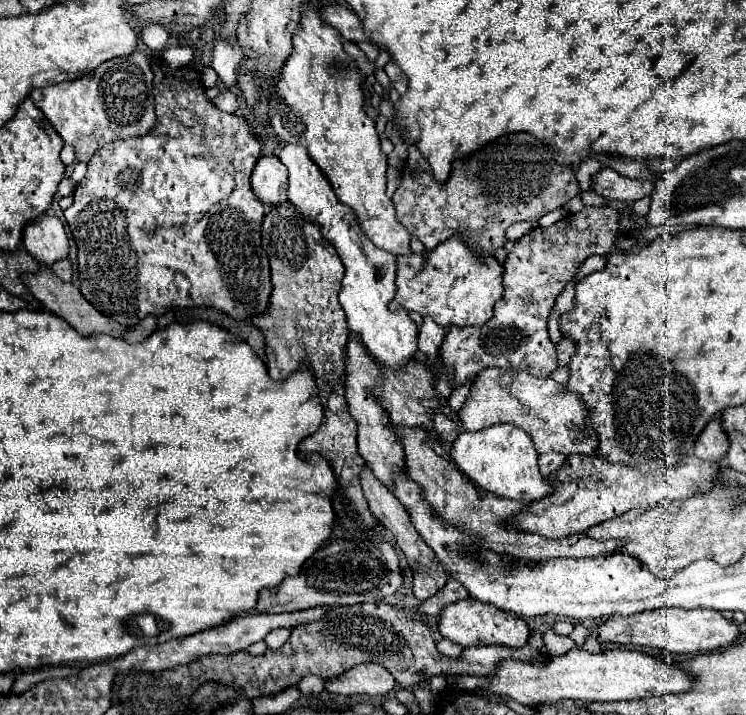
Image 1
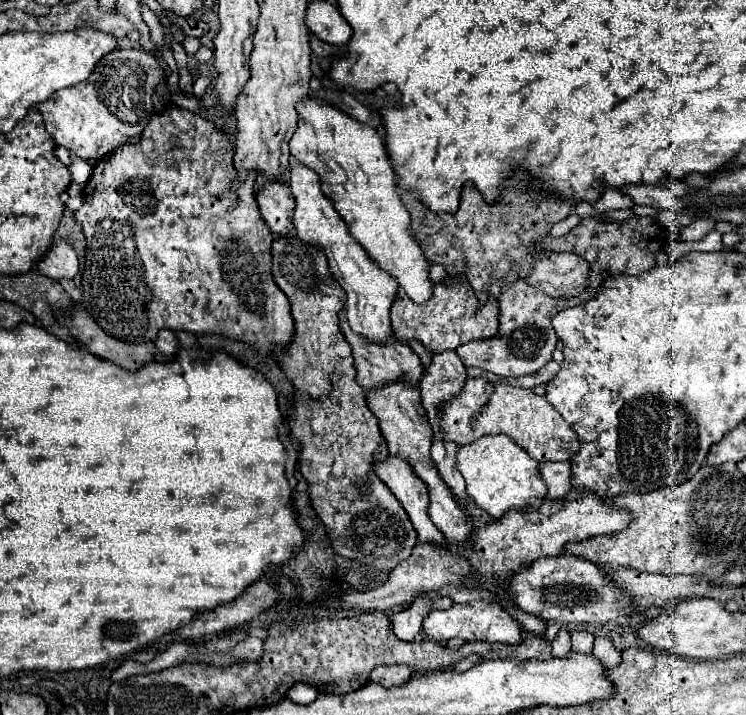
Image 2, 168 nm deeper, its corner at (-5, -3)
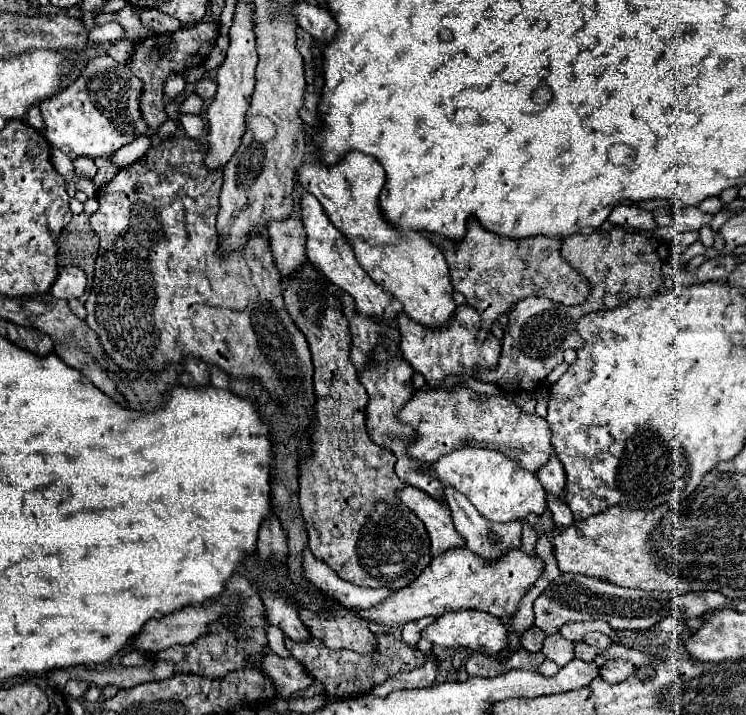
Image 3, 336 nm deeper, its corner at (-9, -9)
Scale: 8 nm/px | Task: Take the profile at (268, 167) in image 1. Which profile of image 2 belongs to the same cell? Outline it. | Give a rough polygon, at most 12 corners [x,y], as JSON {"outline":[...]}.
{"outline":[[281,181],[257,191],[263,221],[275,235],[293,229],[295,199]]}

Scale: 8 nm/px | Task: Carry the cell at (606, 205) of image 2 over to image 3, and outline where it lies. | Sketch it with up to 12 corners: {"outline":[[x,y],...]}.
{"outline":[[619,205],[609,223],[655,229],[653,215],[637,205]]}

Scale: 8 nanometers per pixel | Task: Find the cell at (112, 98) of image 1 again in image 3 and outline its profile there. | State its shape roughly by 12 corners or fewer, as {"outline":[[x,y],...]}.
{"outline":[[109,55],[39,103],[45,137],[111,157],[149,129],[143,81]]}

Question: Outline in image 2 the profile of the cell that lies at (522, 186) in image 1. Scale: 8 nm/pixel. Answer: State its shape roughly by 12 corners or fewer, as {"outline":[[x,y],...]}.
{"outline":[[517,171],[457,213],[403,195],[431,263],[465,275],[479,307],[511,269],[555,299],[585,291],[589,263],[531,251],[571,203]]}

